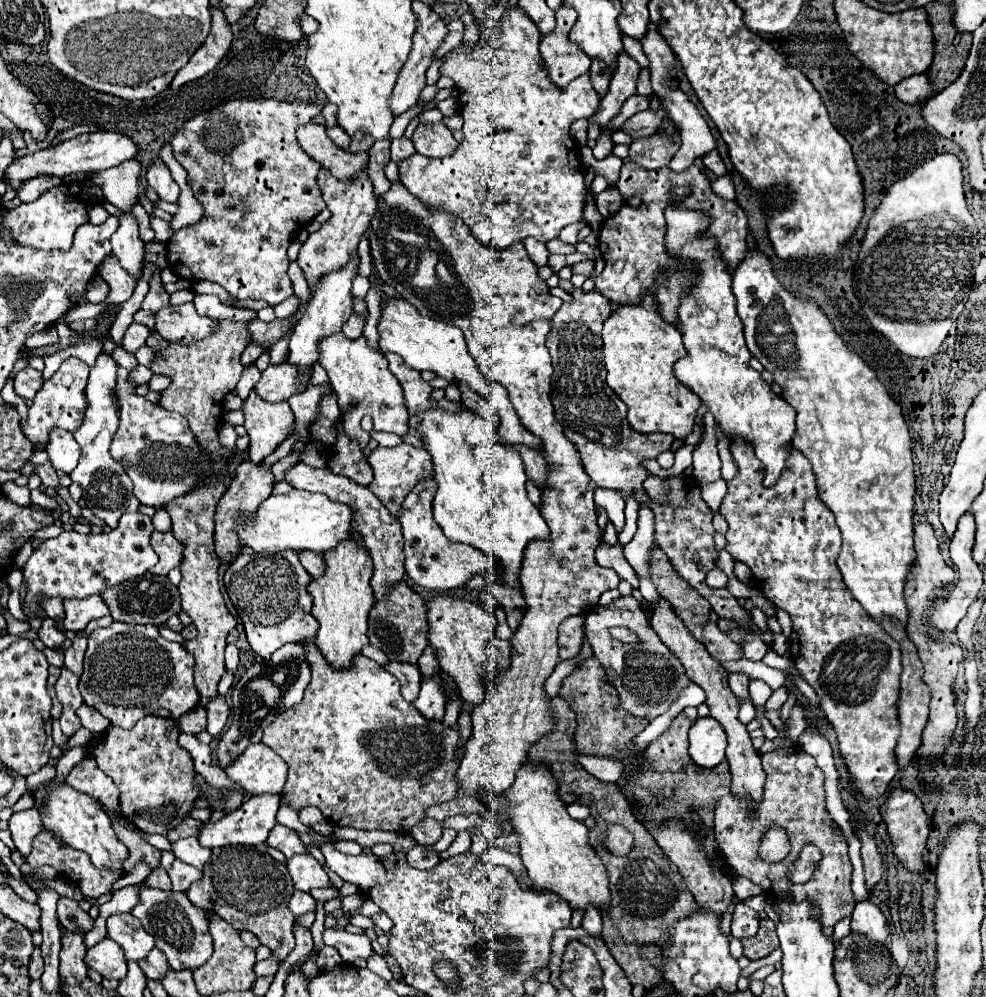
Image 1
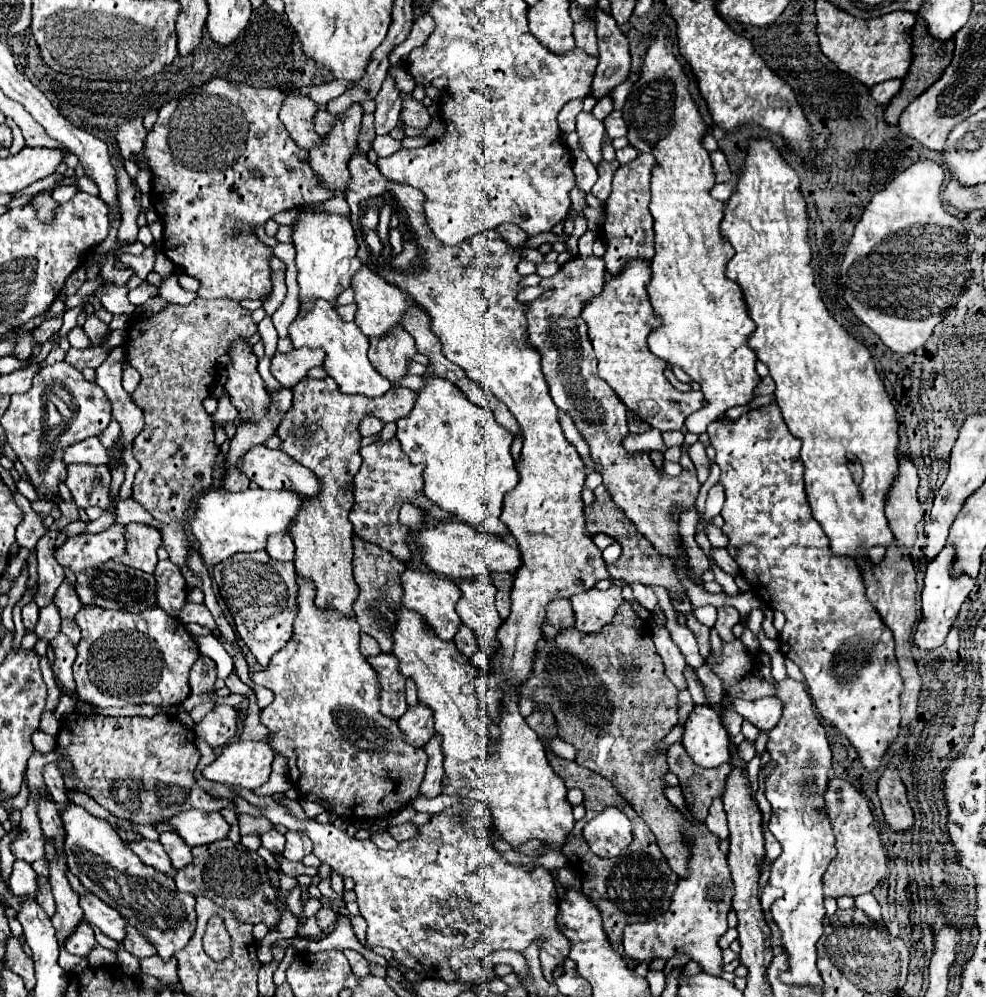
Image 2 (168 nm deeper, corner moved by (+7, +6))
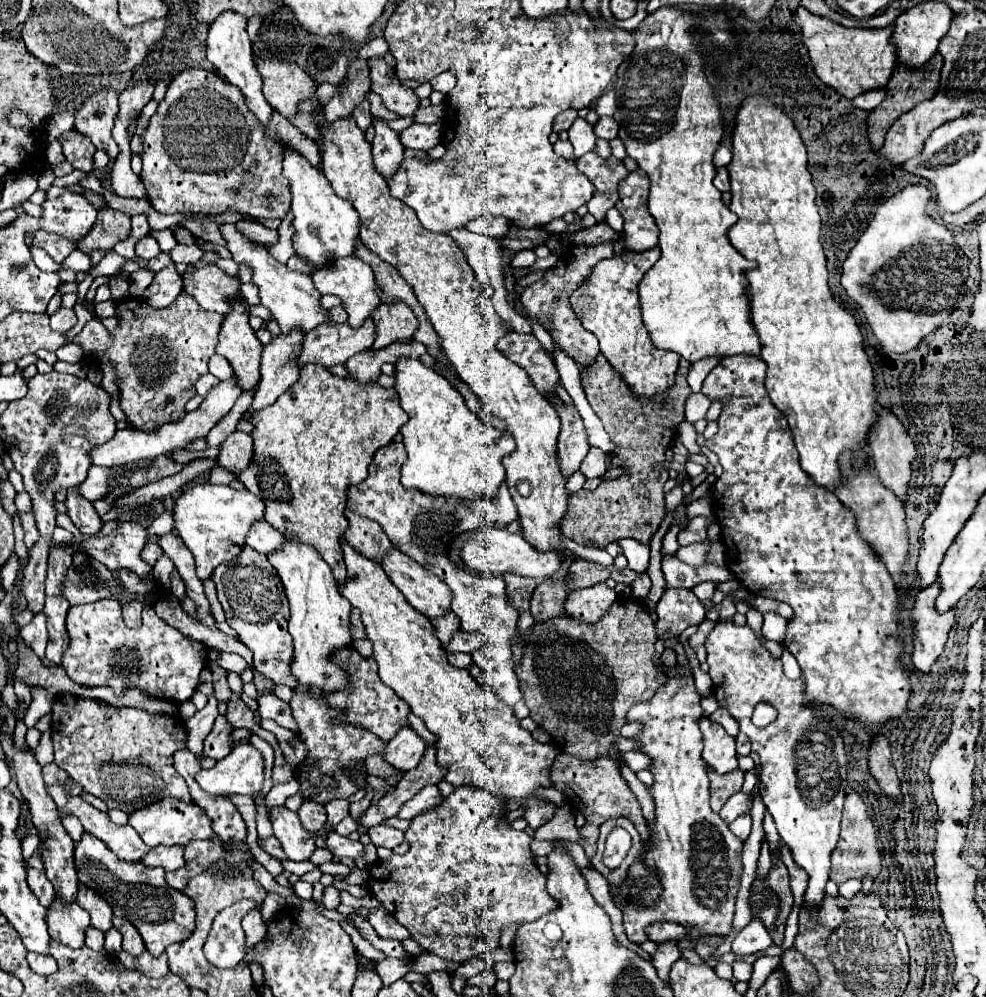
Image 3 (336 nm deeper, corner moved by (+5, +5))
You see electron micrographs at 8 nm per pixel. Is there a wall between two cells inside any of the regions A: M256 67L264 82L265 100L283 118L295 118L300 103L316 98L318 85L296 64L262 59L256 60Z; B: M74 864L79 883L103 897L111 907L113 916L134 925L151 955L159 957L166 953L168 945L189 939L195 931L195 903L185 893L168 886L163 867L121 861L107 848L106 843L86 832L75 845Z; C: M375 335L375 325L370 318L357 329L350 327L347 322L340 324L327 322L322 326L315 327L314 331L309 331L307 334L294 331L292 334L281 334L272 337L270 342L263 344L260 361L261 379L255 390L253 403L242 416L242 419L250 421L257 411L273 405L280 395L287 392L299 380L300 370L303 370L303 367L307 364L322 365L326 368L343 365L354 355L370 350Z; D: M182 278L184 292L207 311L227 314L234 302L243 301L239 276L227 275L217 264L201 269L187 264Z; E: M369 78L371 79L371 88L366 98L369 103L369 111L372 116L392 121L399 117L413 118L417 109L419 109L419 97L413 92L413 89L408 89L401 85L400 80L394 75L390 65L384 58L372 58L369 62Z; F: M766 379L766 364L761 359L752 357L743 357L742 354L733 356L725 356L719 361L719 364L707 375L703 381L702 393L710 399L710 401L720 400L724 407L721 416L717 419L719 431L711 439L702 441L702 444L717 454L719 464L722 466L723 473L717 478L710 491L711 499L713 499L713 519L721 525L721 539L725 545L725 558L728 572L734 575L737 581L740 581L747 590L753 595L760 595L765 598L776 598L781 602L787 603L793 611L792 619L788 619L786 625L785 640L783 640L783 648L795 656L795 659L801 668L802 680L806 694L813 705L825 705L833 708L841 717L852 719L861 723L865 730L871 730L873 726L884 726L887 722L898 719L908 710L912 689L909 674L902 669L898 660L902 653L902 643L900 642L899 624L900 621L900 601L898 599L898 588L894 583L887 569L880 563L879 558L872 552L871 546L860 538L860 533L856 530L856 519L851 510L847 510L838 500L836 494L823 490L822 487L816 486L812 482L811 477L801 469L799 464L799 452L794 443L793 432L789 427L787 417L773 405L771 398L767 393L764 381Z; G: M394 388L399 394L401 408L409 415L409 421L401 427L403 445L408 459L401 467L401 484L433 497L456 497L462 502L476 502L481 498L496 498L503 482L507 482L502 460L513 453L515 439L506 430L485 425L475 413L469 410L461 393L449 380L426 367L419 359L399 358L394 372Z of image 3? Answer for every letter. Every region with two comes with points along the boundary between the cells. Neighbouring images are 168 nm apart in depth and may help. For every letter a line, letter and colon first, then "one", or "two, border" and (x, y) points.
A: one
B: one
C: two, border (304, 334), (299, 347), (299, 353), (295, 357), (295, 365), (299, 370)
D: one
E: two, border (370, 91), (376, 92), (380, 96), (382, 103), (399, 116)
F: one
G: one

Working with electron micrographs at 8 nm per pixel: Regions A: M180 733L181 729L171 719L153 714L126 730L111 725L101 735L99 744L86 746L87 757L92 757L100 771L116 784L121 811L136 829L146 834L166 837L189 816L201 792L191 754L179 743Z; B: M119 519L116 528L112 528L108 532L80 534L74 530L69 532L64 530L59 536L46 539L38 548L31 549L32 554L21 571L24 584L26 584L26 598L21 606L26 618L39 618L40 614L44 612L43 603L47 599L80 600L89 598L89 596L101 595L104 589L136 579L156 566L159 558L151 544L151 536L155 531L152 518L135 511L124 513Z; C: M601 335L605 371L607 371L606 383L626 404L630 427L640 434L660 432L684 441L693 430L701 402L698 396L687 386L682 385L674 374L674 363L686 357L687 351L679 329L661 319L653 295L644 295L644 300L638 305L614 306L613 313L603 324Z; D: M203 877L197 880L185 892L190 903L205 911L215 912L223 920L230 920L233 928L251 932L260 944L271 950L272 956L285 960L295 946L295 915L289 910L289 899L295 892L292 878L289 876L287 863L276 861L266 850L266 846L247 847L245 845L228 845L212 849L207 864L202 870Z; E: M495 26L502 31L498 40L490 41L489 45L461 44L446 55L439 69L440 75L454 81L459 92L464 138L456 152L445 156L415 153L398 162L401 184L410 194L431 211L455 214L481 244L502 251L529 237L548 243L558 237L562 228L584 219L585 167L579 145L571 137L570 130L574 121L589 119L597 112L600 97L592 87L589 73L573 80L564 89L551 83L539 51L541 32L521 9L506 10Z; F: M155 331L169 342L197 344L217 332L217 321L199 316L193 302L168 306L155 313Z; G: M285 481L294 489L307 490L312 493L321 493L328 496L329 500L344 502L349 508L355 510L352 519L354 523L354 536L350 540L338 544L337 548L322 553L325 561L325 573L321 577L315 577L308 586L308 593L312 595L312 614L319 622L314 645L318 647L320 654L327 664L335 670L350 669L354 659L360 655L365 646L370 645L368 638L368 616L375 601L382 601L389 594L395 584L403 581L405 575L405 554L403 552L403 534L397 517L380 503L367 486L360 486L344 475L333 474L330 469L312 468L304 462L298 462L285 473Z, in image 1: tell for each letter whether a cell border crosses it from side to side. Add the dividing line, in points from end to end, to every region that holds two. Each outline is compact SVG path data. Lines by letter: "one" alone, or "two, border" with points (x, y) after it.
A: one
B: one
C: one
D: one
E: one
F: one
G: two, border (355, 535), (370, 558), (372, 574), (369, 584), (375, 600)

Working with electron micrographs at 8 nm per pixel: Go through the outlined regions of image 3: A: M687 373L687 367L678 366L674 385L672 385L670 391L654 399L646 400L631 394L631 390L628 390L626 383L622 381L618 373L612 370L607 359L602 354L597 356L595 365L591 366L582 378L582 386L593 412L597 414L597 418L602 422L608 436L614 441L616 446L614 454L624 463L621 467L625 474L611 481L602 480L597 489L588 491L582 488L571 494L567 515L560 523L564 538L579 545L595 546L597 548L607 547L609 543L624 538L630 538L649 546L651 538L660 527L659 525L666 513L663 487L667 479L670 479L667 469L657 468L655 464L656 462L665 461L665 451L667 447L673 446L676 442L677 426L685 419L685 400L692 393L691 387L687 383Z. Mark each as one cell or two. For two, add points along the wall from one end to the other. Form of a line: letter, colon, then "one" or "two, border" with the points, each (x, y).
A: one

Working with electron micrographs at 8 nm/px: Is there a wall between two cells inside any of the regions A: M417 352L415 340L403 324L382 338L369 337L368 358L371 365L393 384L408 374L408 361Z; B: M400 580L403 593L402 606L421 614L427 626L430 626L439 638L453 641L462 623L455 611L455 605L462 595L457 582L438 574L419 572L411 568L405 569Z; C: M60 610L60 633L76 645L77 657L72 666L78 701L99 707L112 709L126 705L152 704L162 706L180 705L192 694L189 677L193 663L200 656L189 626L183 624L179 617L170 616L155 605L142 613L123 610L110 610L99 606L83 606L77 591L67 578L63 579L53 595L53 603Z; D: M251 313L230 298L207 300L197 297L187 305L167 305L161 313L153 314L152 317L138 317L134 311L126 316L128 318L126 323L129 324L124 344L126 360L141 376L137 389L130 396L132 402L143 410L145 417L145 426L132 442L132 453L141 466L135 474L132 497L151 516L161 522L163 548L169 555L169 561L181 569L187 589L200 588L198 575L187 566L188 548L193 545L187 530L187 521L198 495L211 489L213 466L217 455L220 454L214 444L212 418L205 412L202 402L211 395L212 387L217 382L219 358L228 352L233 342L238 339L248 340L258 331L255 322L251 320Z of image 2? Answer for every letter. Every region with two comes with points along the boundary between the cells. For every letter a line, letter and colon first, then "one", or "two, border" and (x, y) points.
A: one
B: one
C: two, border (83, 606), (73, 618), (80, 634), (76, 644)
D: one

